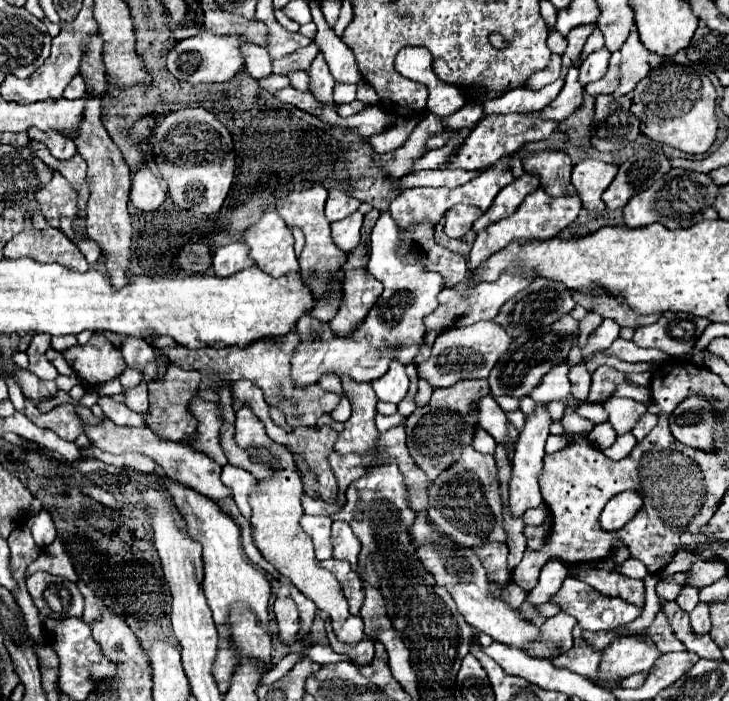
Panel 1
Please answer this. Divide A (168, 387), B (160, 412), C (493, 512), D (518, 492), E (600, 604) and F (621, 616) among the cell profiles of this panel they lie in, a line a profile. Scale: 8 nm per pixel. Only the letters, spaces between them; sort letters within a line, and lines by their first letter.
A B
C
D
E F

